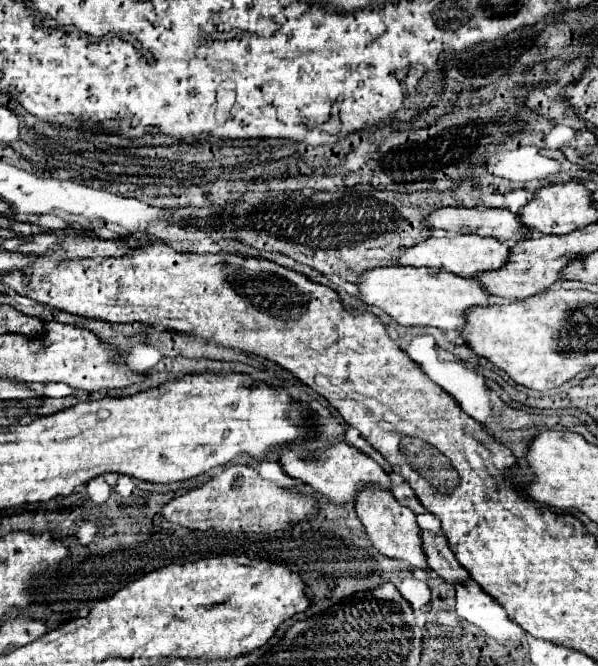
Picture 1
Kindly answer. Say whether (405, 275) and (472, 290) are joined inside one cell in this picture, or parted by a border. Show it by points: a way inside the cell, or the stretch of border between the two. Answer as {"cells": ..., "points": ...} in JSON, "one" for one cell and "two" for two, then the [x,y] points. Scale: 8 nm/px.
{"cells":"one","points":[[438,286]]}

